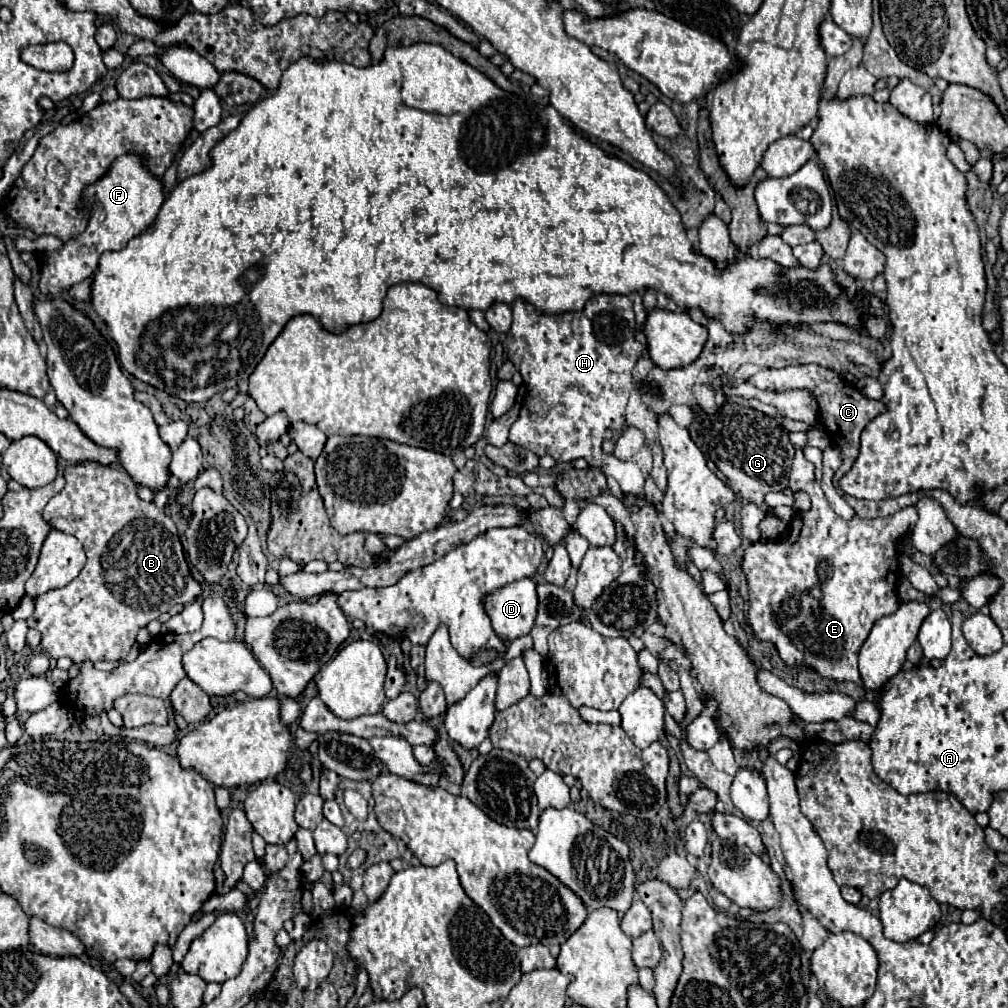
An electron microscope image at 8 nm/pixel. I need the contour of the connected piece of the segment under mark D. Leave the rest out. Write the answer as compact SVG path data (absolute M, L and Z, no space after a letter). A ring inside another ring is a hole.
M523 578L485 596L493 628L505 642L521 638L533 628L539 604L535 588L537 584L531 578Z

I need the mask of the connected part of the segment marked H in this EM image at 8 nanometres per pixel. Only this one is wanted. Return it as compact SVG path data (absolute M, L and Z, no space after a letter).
M597 294L581 312L565 312L555 316L537 314L531 304L517 300L513 304L513 326L507 333L504 346L508 359L521 372L527 386L525 404L509 430L509 442L523 446L537 456L549 454L555 462L585 458L589 466L601 468L605 476L613 476L623 494L645 498L645 476L641 468L617 468L617 460L601 450L601 442L609 440L609 430L617 436L623 434L625 404L635 388L631 372L643 354L643 344L635 340L635 314L631 300L619 294Z

